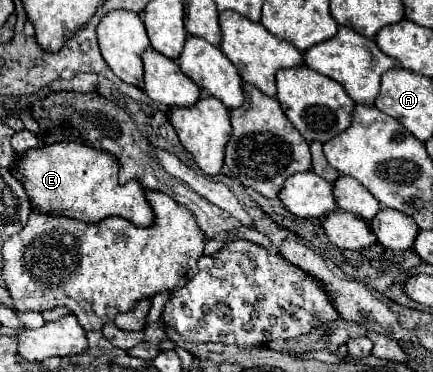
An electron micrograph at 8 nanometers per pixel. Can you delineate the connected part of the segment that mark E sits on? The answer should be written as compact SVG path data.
M58 142L58 144L26 150L18 158L16 170L22 176L20 182L30 198L32 208L42 214L68 216L68 218L76 218L82 222L100 222L110 216L120 216L120 218L130 220L136 226L150 226L154 222L152 208L148 206L148 200L144 198L144 188L136 180L120 184L118 182L118 160L108 152L100 152L100 150L94 150L90 146L76 144L76 142Z

